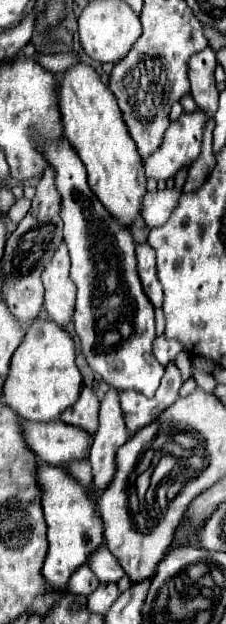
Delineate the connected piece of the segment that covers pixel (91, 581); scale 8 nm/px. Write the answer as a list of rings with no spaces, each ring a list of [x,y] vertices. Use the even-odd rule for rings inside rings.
[[[86,566],[86,568],[78,568],[78,572],[74,572],[74,576],[70,578],[70,584],[68,584],[68,590],[72,594],[78,594],[78,596],[88,596],[92,594],[96,588],[98,588],[100,580],[96,578],[96,574]]]

